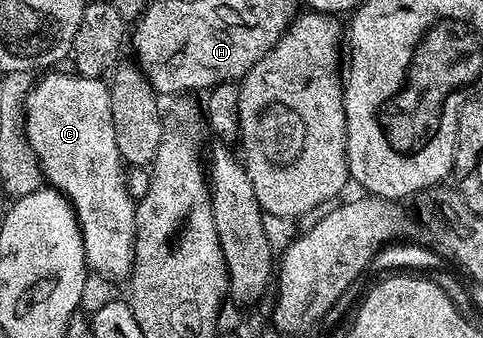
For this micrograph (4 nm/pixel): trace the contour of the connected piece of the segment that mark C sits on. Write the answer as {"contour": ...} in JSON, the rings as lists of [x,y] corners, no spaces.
{"contour":[[[49,71],[44,75],[38,76],[32,84],[32,89],[26,92],[24,97],[26,138],[29,140],[33,156],[36,157],[38,164],[41,166],[44,180],[48,182],[52,188],[58,189],[58,191],[64,193],[65,198],[73,205],[73,214],[77,216],[77,222],[81,228],[86,266],[88,266],[94,274],[101,274],[101,276],[106,278],[128,278],[133,272],[133,244],[135,243],[135,215],[137,214],[137,207],[135,198],[129,194],[129,188],[125,186],[127,169],[119,155],[119,143],[115,143],[115,119],[111,119],[111,95],[109,94],[109,85],[100,77],[83,77],[76,71],[70,71],[70,73],[57,72],[61,71]]]}

